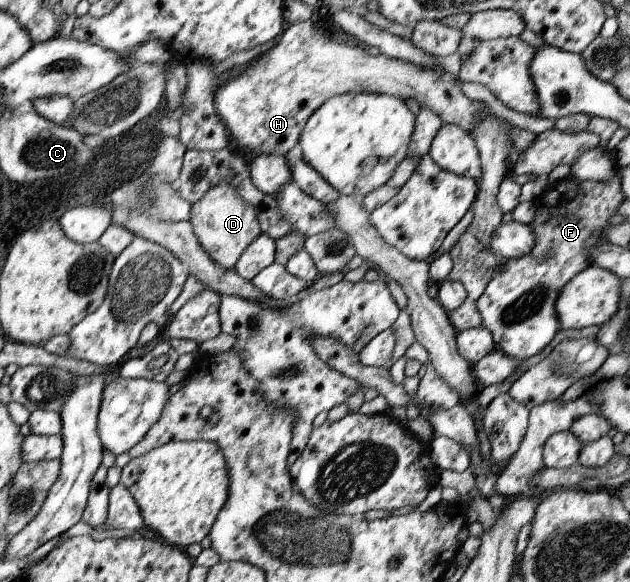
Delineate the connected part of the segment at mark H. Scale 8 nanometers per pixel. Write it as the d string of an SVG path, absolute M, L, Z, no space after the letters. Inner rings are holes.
M307 19L286 26L280 39L269 52L263 54L243 74L214 92L217 96L214 111L217 110L218 121L227 126L231 136L237 140L241 148L247 148L253 156L281 156L300 142L307 120L325 101L345 93L381 93L396 96L404 101L413 98L419 102L421 109L434 112L444 123L460 126L468 133L473 132L480 115L488 106L483 101L472 101L467 98L463 94L462 84L459 84L455 76L447 71L426 69L421 65L389 58L383 54L369 55L364 46L341 44L325 34L319 34L311 19Z

